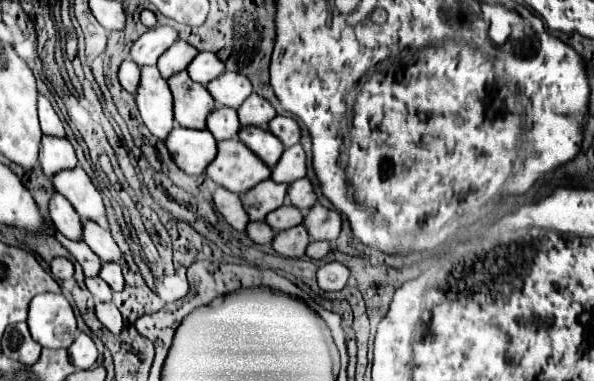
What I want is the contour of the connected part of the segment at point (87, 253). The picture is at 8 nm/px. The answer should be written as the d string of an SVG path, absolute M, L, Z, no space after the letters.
M55 232L55 238L79 260L79 264L83 266L83 272L85 276L99 276L99 270L101 270L101 260L99 256L85 244L85 242L73 242L73 240L67 240L61 236L61 232Z

